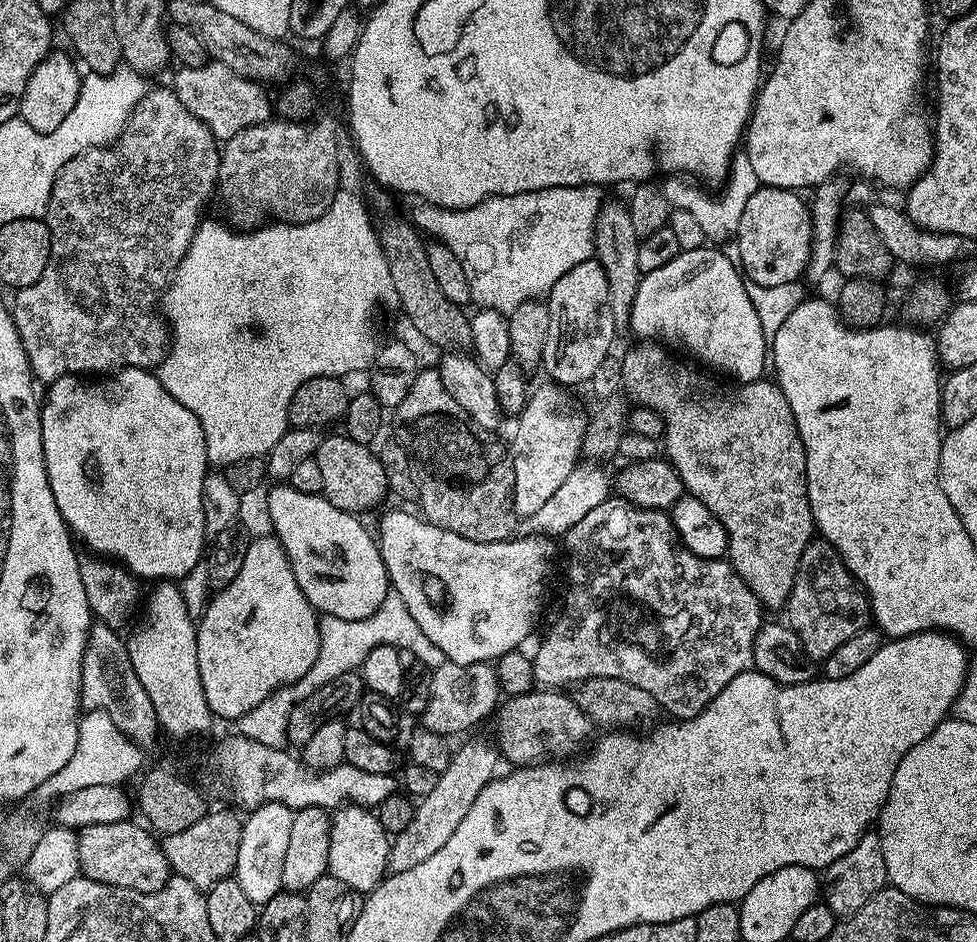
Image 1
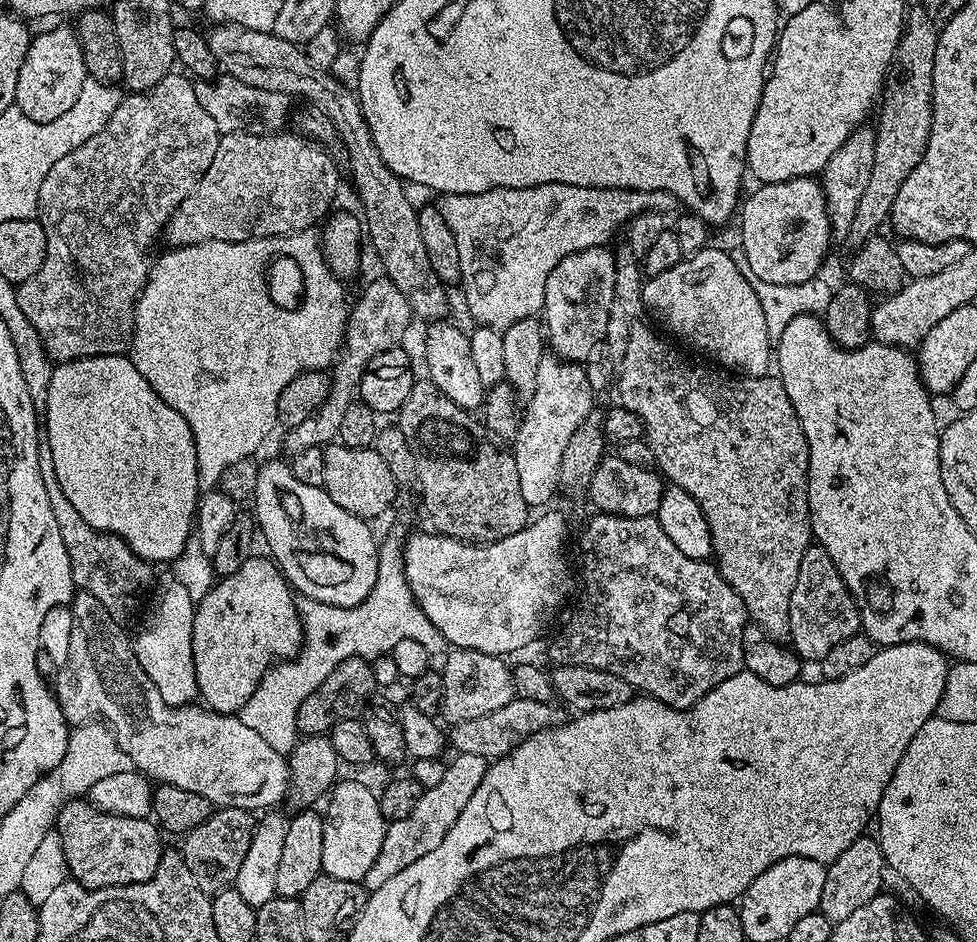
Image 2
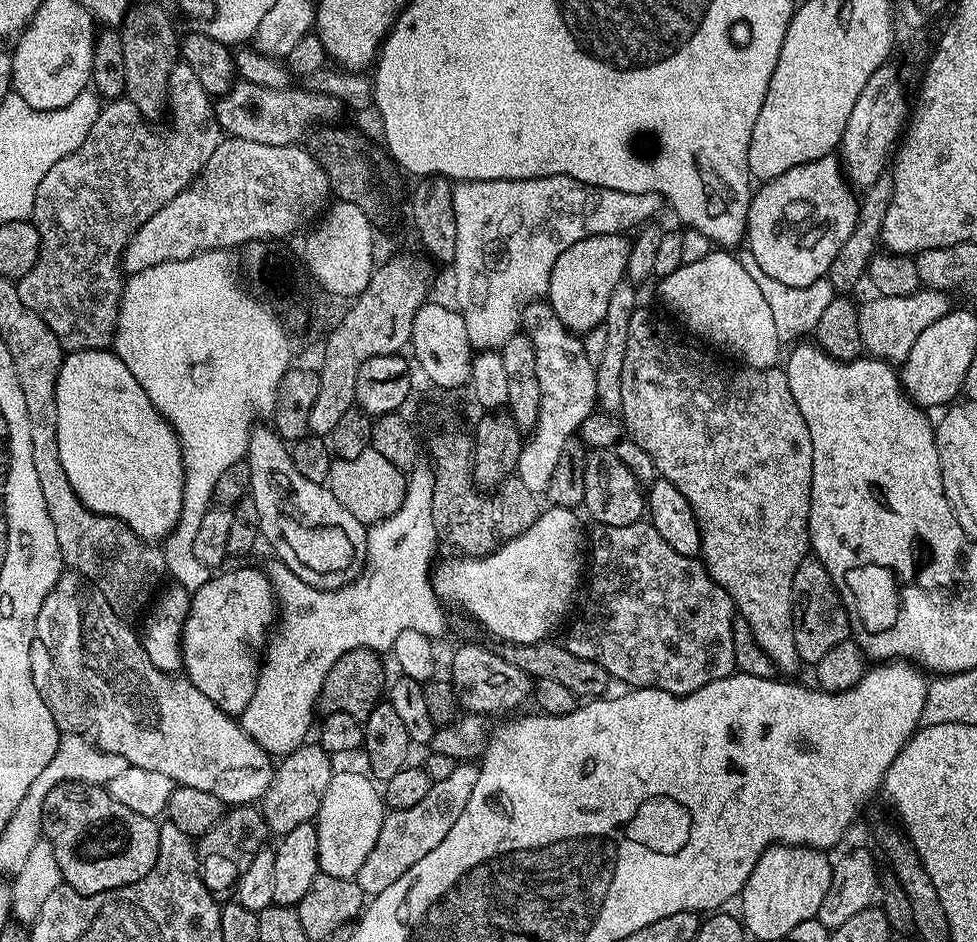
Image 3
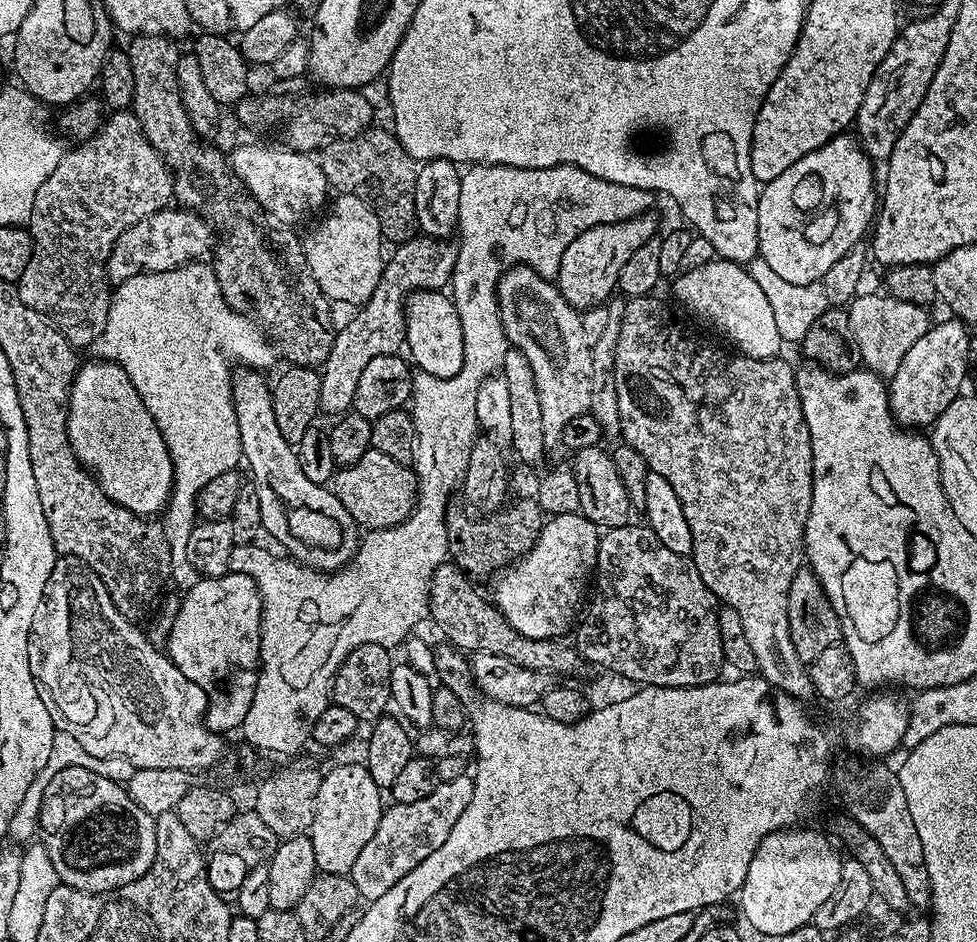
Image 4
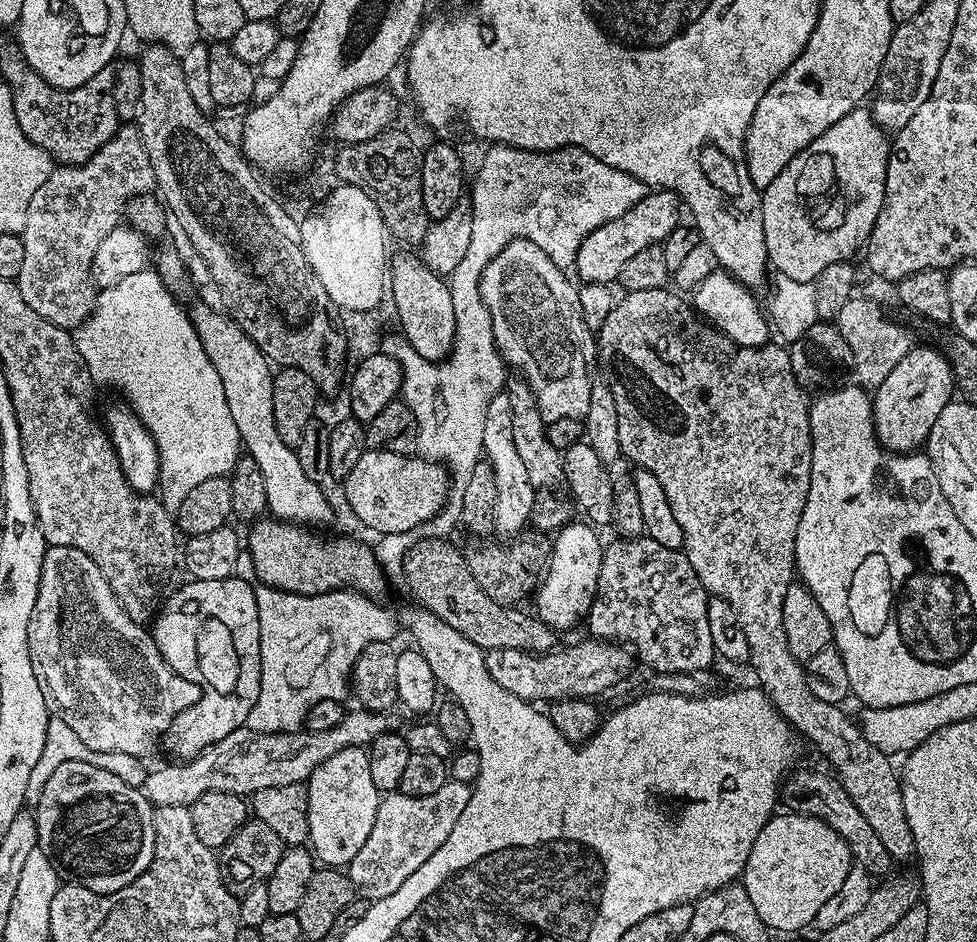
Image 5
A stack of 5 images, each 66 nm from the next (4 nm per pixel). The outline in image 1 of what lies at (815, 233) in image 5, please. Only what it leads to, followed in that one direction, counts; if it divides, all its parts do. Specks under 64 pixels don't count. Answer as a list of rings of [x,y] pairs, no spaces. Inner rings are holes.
[[[760,187],[746,202],[742,222],[734,237],[734,245],[740,251],[738,264],[748,280],[758,282],[758,286],[782,286],[795,284],[805,275],[808,261],[812,258],[812,214],[801,193],[787,188]]]

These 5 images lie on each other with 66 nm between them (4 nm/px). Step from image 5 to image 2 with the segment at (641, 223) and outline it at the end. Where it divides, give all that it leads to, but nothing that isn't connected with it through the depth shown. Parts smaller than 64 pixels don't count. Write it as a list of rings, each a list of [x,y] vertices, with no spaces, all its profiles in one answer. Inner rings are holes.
[[[608,246],[578,250],[558,262],[546,278],[546,294],[542,309],[542,320],[546,325],[546,340],[551,351],[561,360],[584,362],[594,346],[605,343],[606,324],[610,322],[610,302],[614,302],[614,274],[616,258]]]

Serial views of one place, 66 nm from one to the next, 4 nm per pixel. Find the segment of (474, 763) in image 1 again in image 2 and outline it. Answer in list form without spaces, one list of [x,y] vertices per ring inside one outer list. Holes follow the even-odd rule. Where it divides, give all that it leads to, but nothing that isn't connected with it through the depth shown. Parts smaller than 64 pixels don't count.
[[[459,754],[453,755],[451,758],[453,760],[447,761],[442,774],[442,782],[438,782],[438,786],[424,790],[422,798],[418,798],[418,806],[414,806],[413,812],[408,817],[391,821],[385,827],[382,850],[378,850],[378,858],[374,858],[374,866],[370,866],[370,870],[362,881],[369,893],[378,890],[384,883],[390,882],[390,878],[394,878],[394,874],[406,870],[406,866],[418,862],[418,858],[430,854],[430,850],[434,850],[434,846],[439,846],[442,838],[446,838],[446,834],[450,834],[450,826],[454,826],[454,822],[458,822],[458,814],[462,814],[462,809],[466,806],[466,802],[470,802],[474,790],[478,790],[478,782],[482,782],[489,761],[477,756],[461,756]]]

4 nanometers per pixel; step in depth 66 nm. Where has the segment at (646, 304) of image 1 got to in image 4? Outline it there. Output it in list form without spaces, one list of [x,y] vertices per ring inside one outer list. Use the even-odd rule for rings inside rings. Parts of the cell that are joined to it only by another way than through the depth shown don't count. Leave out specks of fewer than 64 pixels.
[[[717,258],[706,262],[706,266],[681,271],[671,284],[682,307],[689,308],[698,319],[713,324],[730,343],[740,347],[737,349],[743,355],[759,360],[781,355],[782,341],[778,325],[774,323],[774,310],[745,265]]]

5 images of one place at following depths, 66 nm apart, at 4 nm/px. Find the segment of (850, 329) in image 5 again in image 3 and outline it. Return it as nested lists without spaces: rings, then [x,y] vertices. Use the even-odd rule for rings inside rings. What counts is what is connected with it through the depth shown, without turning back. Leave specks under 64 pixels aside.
[[[921,290],[905,296],[876,294],[873,297],[873,300],[859,305],[858,332],[862,334],[864,352],[869,357],[886,360],[893,366],[903,365],[904,359],[908,357],[910,350],[914,347],[914,341],[921,336],[922,330],[926,330],[926,326],[938,322],[938,318],[942,318],[950,311],[948,292]]]

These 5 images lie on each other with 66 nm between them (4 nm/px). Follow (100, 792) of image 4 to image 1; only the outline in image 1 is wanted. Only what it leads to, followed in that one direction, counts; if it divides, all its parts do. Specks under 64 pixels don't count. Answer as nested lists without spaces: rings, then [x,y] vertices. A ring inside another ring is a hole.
[[[127,819],[79,829],[76,837],[79,871],[94,882],[115,888],[139,892],[162,890],[169,878],[170,869],[161,841],[143,823],[132,823],[131,819]]]

